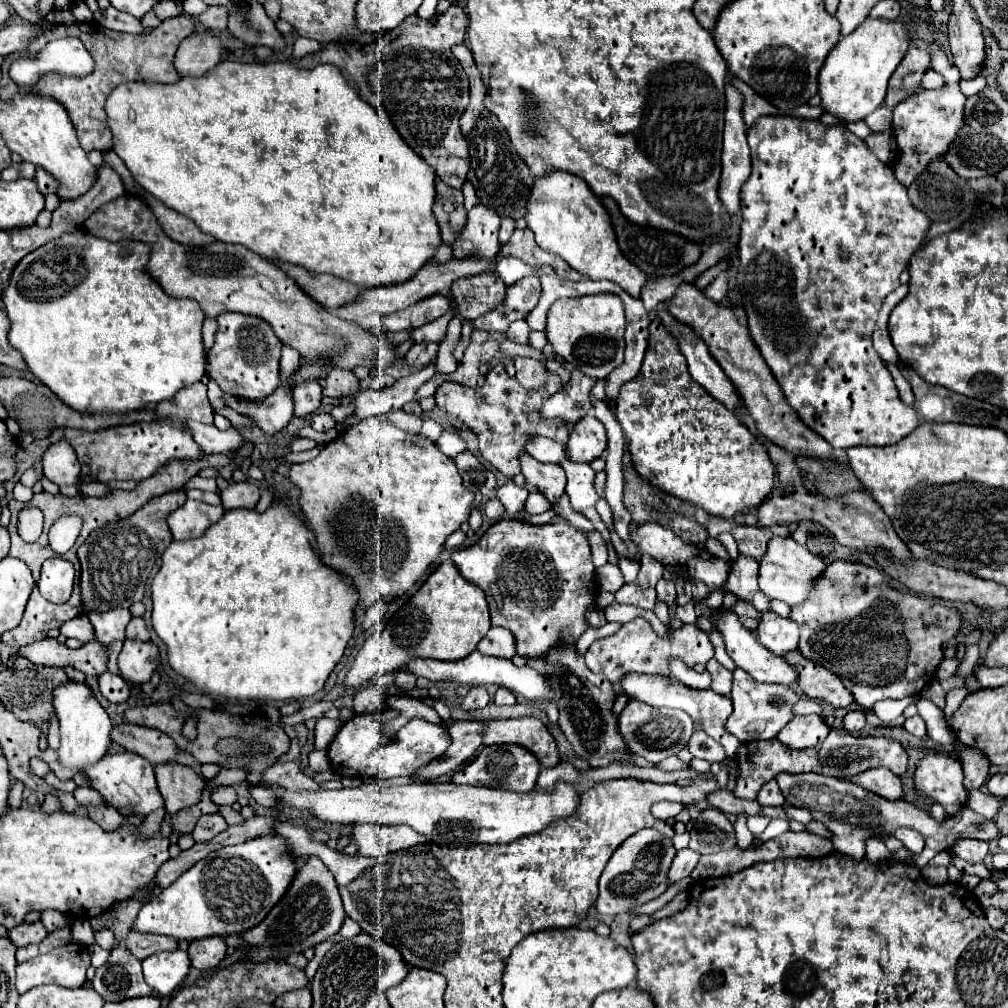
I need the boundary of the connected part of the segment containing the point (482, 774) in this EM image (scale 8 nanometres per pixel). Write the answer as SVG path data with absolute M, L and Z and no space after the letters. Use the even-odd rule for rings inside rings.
M492 745L486 747L478 757L474 757L466 767L454 773L452 783L458 785L490 785L496 789L510 789L516 793L526 793L534 789L536 779L540 773L540 763L536 761L534 753L520 745Z

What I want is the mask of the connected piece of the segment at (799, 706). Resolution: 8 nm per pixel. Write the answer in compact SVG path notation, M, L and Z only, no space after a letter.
M800 697L800 701L796 703L796 715L808 715L808 713L822 713L818 701L808 699L808 697Z

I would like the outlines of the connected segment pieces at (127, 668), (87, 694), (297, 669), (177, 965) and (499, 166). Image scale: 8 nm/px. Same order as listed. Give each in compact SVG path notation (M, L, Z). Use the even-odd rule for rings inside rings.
M124 641L124 649L118 657L118 667L124 679L134 683L146 683L154 675L160 663L158 645L152 641Z
M72 679L66 683L60 683L54 689L52 703L54 703L54 711L60 721L60 737L62 737L62 743L58 749L58 759L64 767L72 767L72 769L84 773L86 765L100 761L110 747L112 723L108 719L108 713L86 683L78 683Z
M278 499L264 513L258 513L256 509L230 509L202 537L172 541L162 555L162 567L152 581L152 603L154 603L152 627L168 647L168 663L176 673L192 681L202 693L210 695L212 699L286 701L286 699L312 697L324 687L326 679L342 659L346 643L354 633L354 609L356 609L358 597L356 597L356 591L352 589L352 581L348 581L344 573L332 571L328 565L322 563L320 551L316 549L314 533L304 525L302 519L298 519L290 511L288 505L284 505L284 501Z
M186 951L156 953L142 961L144 979L158 995L172 995L184 981L190 969L190 959Z
M460 43L460 45L452 47L452 53L462 63L464 71L468 73L468 79L470 79L470 103L464 109L462 117L460 117L460 127L462 127L462 133L466 137L466 141L468 141L468 147L470 147L468 181L476 187L476 195L478 195L482 205L492 207L500 217L520 219L520 217L526 215L526 203L528 203L528 197L530 197L534 177L532 177L528 165L524 165L524 161L516 153L514 145L510 143L510 137L508 137L506 129L484 107L486 87L482 83L480 71L474 65L470 49L464 43Z

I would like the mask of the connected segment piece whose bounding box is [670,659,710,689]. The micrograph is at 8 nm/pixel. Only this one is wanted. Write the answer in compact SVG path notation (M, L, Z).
M674 659L670 661L670 667L672 667L672 673L674 677L678 677L678 681L682 681L684 685L692 687L692 689L708 689L710 687L710 673L704 671L704 673L696 673L692 669L688 669L682 661Z

